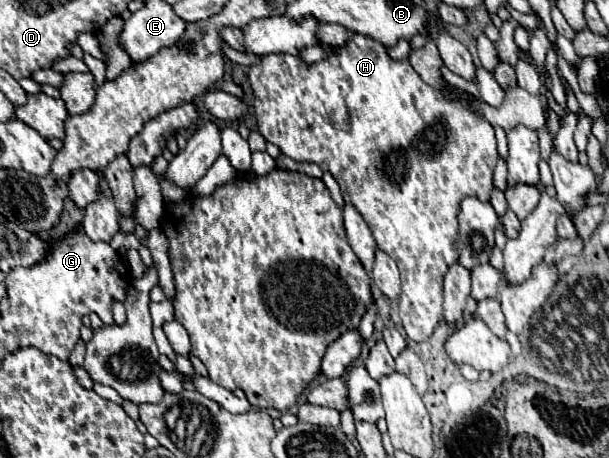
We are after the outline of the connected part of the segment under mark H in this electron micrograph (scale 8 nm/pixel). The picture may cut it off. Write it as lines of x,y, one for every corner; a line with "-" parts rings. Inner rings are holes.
355,35
349,43
345,43
345,47
341,51
337,51
335,55
329,55
327,59
311,63
311,65
307,65
301,57
295,57
289,53
265,55
259,65
249,67
249,83
251,83
253,93
255,93
255,115
257,115
257,127
259,127
261,135
267,141
275,143
281,149
281,153
285,153
287,157
291,157
295,161
317,163
323,171
329,171
337,179
345,201
349,197
349,201
355,205
355,209
363,215
365,223
369,225
369,229
377,241
377,247
381,251
385,251
391,259
395,259
399,273
401,273
401,283
403,283
403,291
399,297
399,311
401,311
403,327
405,327
409,339
413,339
417,343
427,341
431,337
431,333
435,331
435,327
439,325
441,315
443,315
443,275
459,259
457,215
461,209
461,201
465,197
471,197
471,195
481,197
481,201
487,201
489,193
493,189
493,169
495,169
495,163
499,159
493,127
483,117
477,117
475,113
471,113
467,109
465,101
461,101
461,99
447,101
441,95
441,91
429,87
427,83
421,81
421,77
417,77
415,69
409,65
407,59
393,61
379,41
367,39
365,35

